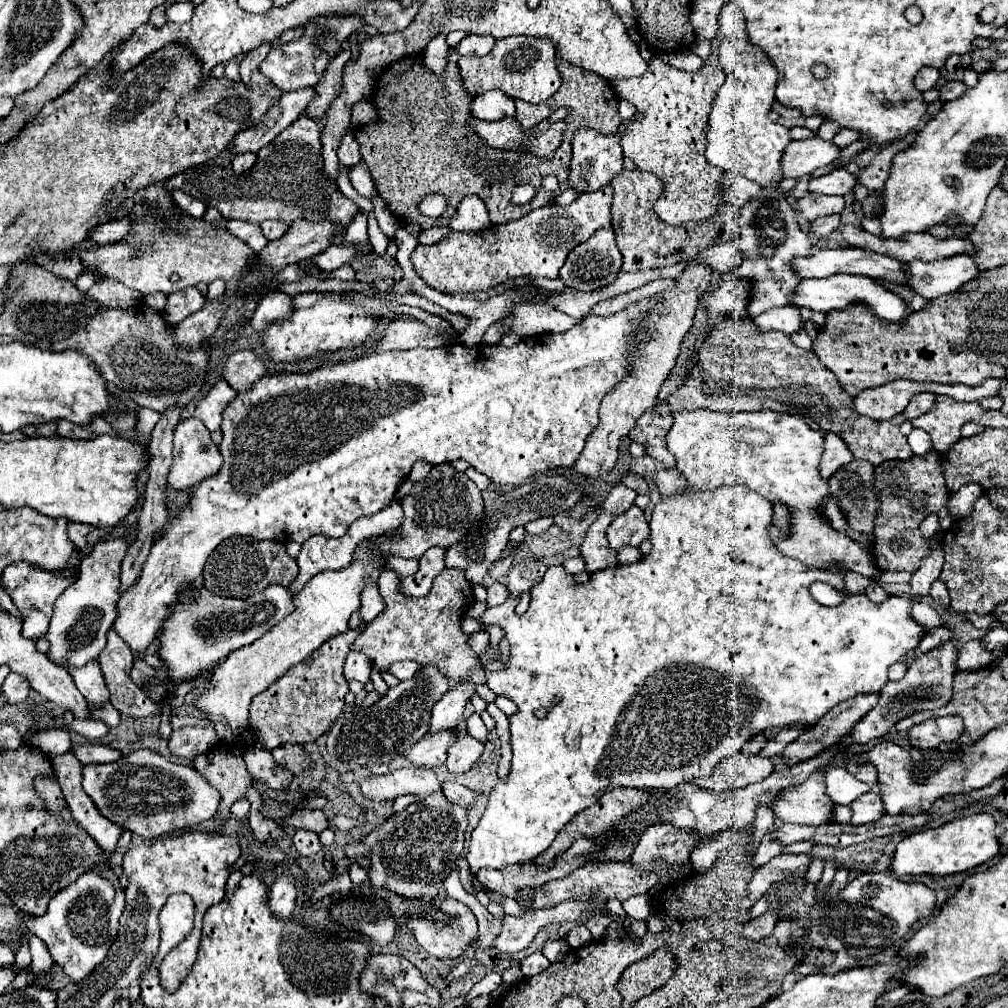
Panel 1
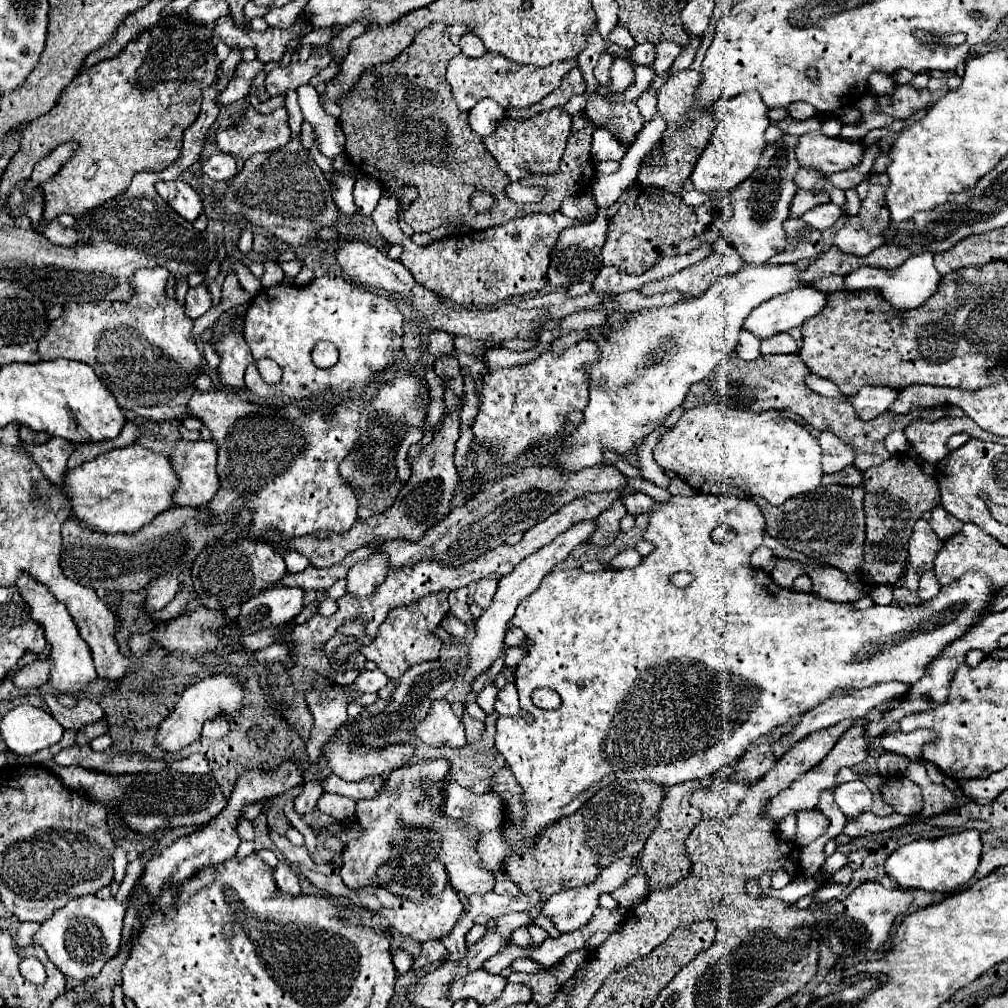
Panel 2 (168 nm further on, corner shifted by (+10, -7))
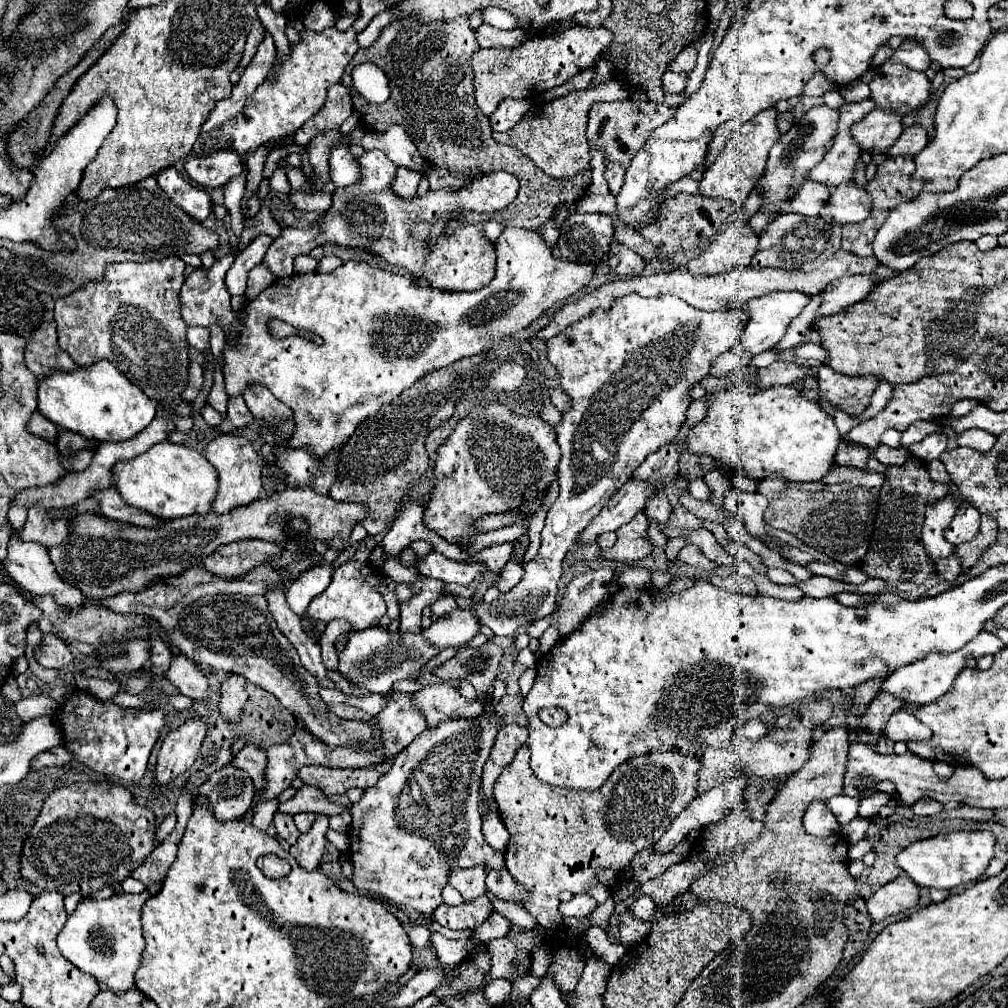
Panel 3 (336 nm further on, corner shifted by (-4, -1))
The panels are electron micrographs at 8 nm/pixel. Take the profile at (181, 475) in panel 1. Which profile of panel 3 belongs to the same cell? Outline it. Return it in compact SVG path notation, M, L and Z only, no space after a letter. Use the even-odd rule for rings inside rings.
M222 433L206 445L204 455L218 473L218 493L216 493L216 499L212 501L212 511L228 513L234 507L246 505L260 497L260 493L262 493L262 481L260 481L262 465L260 465L260 457L252 449L250 441L246 441L244 437L234 435L234 433Z

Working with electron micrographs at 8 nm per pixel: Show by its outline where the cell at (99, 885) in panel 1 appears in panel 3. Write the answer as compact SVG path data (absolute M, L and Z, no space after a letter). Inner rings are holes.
M142 891L138 895L122 893L112 895L110 899L84 899L78 903L74 913L68 915L68 921L64 929L58 935L58 949L60 953L76 965L80 971L96 977L98 981L106 983L112 991L128 991L134 987L134 973L140 967L140 955L144 951L144 937L142 937L142 907L150 899L148 891Z

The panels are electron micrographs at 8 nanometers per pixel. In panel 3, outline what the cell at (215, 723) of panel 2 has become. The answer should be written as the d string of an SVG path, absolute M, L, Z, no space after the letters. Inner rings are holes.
M230 675L222 683L222 689L220 689L222 697L220 697L218 709L220 709L222 719L230 721L232 725L238 725L238 717L242 717L244 705L248 701L244 685L246 685L246 679L242 675Z

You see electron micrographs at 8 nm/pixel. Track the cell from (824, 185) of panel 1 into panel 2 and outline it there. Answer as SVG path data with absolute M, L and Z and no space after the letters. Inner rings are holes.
M798 191L792 199L792 205L790 205L790 217L802 217L808 209L816 207L816 205L822 205L822 203L828 203L828 195L824 193L818 193L818 191Z

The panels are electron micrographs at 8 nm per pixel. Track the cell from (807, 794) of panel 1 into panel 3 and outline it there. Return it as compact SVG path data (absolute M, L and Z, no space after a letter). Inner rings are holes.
M814 801L814 803L810 803L810 807L806 809L804 829L806 829L810 835L826 837L826 835L838 833L838 821L836 821L836 817L828 811L828 807L824 805L824 801Z

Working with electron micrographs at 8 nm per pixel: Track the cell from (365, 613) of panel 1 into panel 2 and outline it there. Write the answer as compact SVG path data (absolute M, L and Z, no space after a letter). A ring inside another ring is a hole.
M374 551L368 559L354 563L348 571L348 593L350 595L370 595L376 585L380 585L388 573L388 555L384 551Z

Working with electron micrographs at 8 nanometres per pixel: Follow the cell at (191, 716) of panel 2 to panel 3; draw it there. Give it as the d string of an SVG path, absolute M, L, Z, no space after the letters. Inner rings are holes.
M190 717L180 727L170 731L162 741L158 753L156 783L164 785L172 777L178 777L180 773L188 771L200 753L200 745L204 743L206 733L208 725L200 717Z

